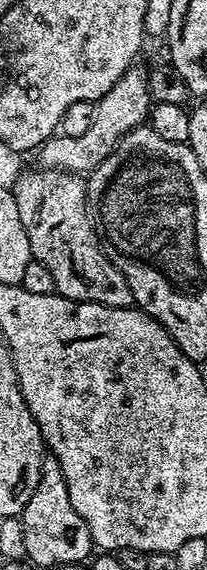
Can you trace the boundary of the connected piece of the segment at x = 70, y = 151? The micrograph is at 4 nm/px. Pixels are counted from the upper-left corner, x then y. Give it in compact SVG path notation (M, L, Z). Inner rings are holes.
M132 67L105 91L105 95L95 102L95 114L93 124L89 131L80 137L64 137L56 135L42 145L42 152L38 154L38 164L45 169L58 169L69 173L89 175L104 159L115 150L115 145L129 131L144 124L148 120L153 98L149 77L146 72L142 73L139 67ZM47 152L47 153L43 153ZM43 153L43 154L42 154Z

